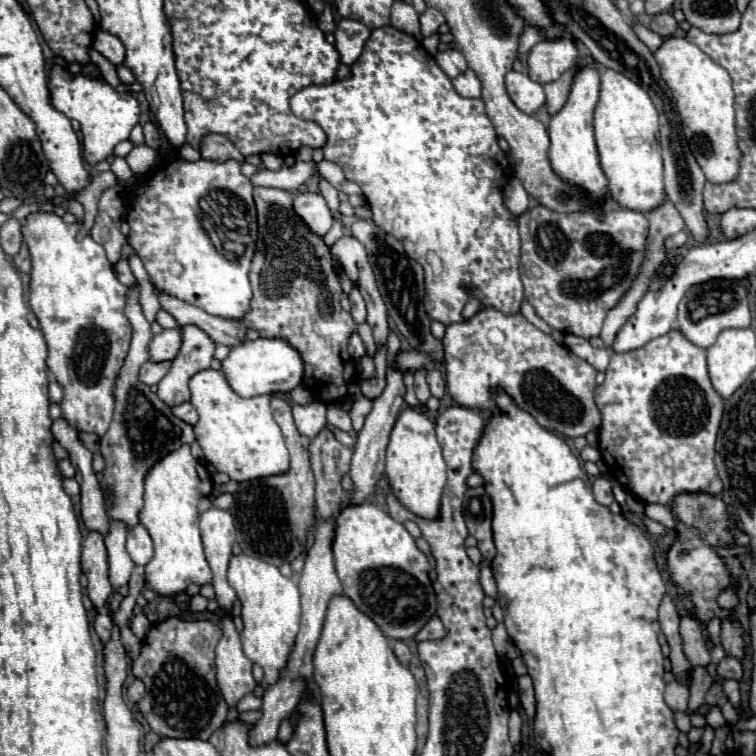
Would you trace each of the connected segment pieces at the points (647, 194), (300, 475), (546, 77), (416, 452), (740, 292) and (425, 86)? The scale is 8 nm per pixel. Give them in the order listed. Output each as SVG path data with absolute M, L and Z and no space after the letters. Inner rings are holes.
M605 70L601 74L601 92L595 106L595 140L601 168L609 178L611 198L627 210L651 212L665 200L663 158L659 146L659 112L649 94L627 76Z
M271 398L271 412L275 422L279 424L289 454L291 454L291 470L279 476L269 476L261 480L251 480L239 484L239 492L235 494L235 528L237 542L247 556L259 558L273 566L281 566L283 562L293 562L303 554L309 526L315 524L315 478L311 474L309 454L301 444L301 434L291 416L291 404L283 398Z
M571 36L537 42L529 52L529 76L539 84L557 80L581 56L579 44Z
M407 408L395 422L391 432L391 442L387 446L387 466L385 476L395 498L419 518L435 520L439 518L441 494L447 482L447 466L441 456L441 446L435 438L435 426L427 414Z
M711 280L705 284L697 284L689 288L679 302L677 324L681 334L691 344L699 348L709 348L725 328L749 328L751 312L747 292L737 284L737 280Z
M383 26L383 28L373 30L371 38L365 44L361 60L351 66L349 78L335 80L331 84L321 84L321 86L311 84L311 86L299 90L291 98L291 110L293 110L295 116L299 116L303 120L313 120L323 128L323 132L327 134L327 144L323 146L325 160L341 166L341 170L349 176L349 180L361 186L363 194L367 196L367 200L371 204L373 222L379 228L383 228L387 234L395 236L403 244L407 254L411 254L411 258L415 258L423 266L423 270L425 270L425 310L433 320L441 322L443 326L449 326L449 324L455 324L455 322L467 322L467 318L463 318L461 312L463 312L463 306L471 298L477 298L481 302L479 310L495 308L503 314L517 314L521 310L521 302L525 300L525 294L523 294L523 284L521 284L521 278L519 278L519 248L521 248L521 242L519 242L519 232L517 232L517 216L511 214L507 210L507 206L503 204L503 188L513 176L509 160L497 144L497 134L495 134L491 120L485 114L485 104L479 98L459 96L455 92L453 84L451 84L451 78L447 78L447 74L437 66L435 58L431 54L427 54L427 50L411 34L395 30L393 26ZM429 252L433 252L441 260L441 266L443 266L441 274L433 272L433 266L427 260Z

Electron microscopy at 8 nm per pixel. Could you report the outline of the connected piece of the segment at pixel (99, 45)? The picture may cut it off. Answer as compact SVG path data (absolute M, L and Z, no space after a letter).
M99 30L99 32L95 34L95 38L93 38L93 48L95 48L97 52L101 52L101 54L103 54L107 60L111 60L113 64L121 64L123 58L125 58L125 48L123 48L123 44L119 42L119 38L115 38L115 36L111 36L111 34L103 32L103 30Z

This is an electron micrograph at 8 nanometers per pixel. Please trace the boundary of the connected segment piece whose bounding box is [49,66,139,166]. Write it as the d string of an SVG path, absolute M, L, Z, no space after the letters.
M55 66L49 78L49 90L53 106L67 118L75 118L81 124L83 134L83 154L85 160L95 166L113 154L113 148L127 140L133 126L139 122L139 104L131 94L121 94L113 90L107 82L99 82L87 76L73 76L67 70Z

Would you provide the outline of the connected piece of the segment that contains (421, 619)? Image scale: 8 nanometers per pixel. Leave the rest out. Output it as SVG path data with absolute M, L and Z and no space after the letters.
M363 502L359 506L347 506L341 510L341 514L335 520L335 542L333 542L333 554L335 554L335 568L339 574L339 580L343 582L343 594L353 600L353 604L369 616L381 632L391 640L407 640L413 638L431 616L435 616L437 598L433 590L433 582L429 578L431 562L429 558L417 548L415 538L407 532L403 522L393 520L383 508Z

